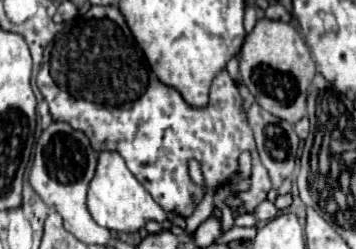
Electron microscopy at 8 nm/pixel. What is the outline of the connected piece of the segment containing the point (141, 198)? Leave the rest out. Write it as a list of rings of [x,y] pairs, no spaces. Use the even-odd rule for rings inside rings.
[[[101,152],[97,172],[89,184],[87,192],[87,208],[93,216],[93,220],[107,228],[117,232],[139,232],[149,220],[165,220],[163,208],[151,198],[151,194],[133,178],[129,168],[125,166],[125,160],[117,152]]]

